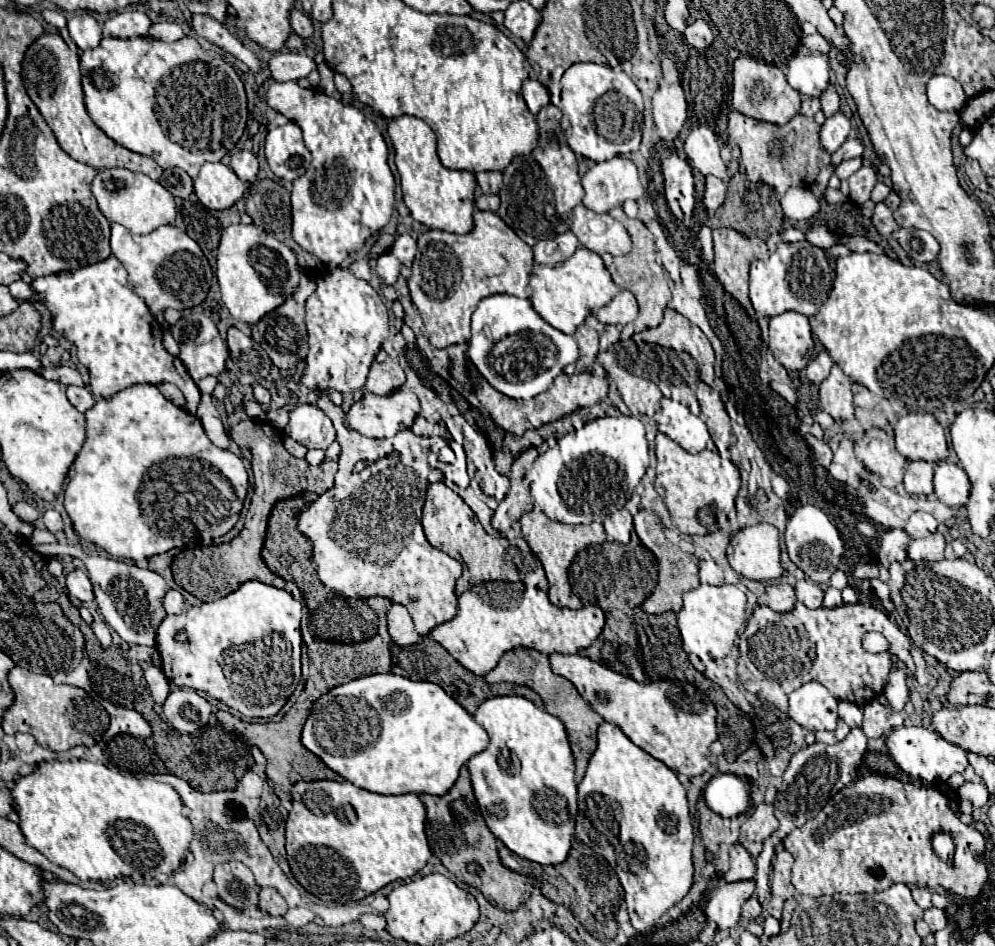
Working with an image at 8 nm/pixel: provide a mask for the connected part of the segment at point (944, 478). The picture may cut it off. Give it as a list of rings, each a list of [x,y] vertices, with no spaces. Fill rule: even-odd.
[[[939,461],[935,465],[935,495],[941,503],[959,509],[969,497],[969,477],[967,473],[949,461]]]

